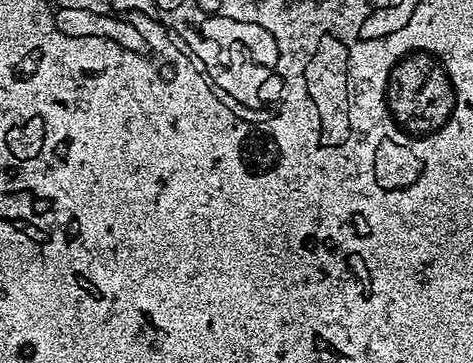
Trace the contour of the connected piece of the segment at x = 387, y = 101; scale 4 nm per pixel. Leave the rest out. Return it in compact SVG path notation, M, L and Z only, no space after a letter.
M405 47L405 51L397 51L397 59L385 67L381 107L385 107L385 119L393 123L393 131L397 131L401 139L409 139L409 143L425 143L425 139L441 135L441 131L453 123L453 115L457 115L457 83L453 83L453 71L449 71L445 55L441 55L441 51L433 51L433 47Z

